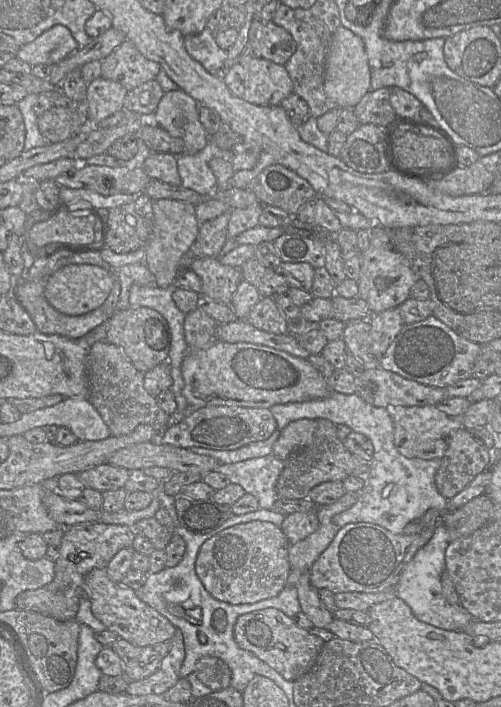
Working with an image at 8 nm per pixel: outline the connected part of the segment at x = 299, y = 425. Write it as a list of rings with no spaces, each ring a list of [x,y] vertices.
[[[312,419],[290,422],[280,432],[278,439],[273,444],[272,455],[280,460],[285,460],[293,450],[312,441],[315,428],[316,420]]]

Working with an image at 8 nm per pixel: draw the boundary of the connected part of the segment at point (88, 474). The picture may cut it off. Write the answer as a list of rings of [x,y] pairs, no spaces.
[[[105,463],[80,472],[78,477],[85,487],[104,492],[124,488],[129,474],[125,468]]]

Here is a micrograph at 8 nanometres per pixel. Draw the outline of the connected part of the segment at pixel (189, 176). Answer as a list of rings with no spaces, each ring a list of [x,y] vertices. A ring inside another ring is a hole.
[[[208,138],[206,146],[198,153],[176,157],[181,185],[194,190],[203,198],[214,196],[217,180],[209,167],[209,161],[214,157],[232,160],[233,151],[220,149]]]

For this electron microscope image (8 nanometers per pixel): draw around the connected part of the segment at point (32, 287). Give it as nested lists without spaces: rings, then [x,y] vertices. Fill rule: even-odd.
[[[61,251],[48,258],[35,259],[34,264],[28,272],[28,280],[24,282],[23,288],[17,299],[31,316],[39,332],[44,334],[56,334],[70,339],[79,340],[86,337],[97,326],[110,320],[115,313],[115,306],[119,294],[120,282],[117,275],[117,269],[112,268],[106,261],[104,261],[100,253],[71,253],[68,251]],[[70,264],[90,264],[99,266],[109,271],[114,281],[113,288],[104,303],[95,310],[79,316],[70,316],[59,312],[51,306],[44,294],[49,277],[62,267]]]

